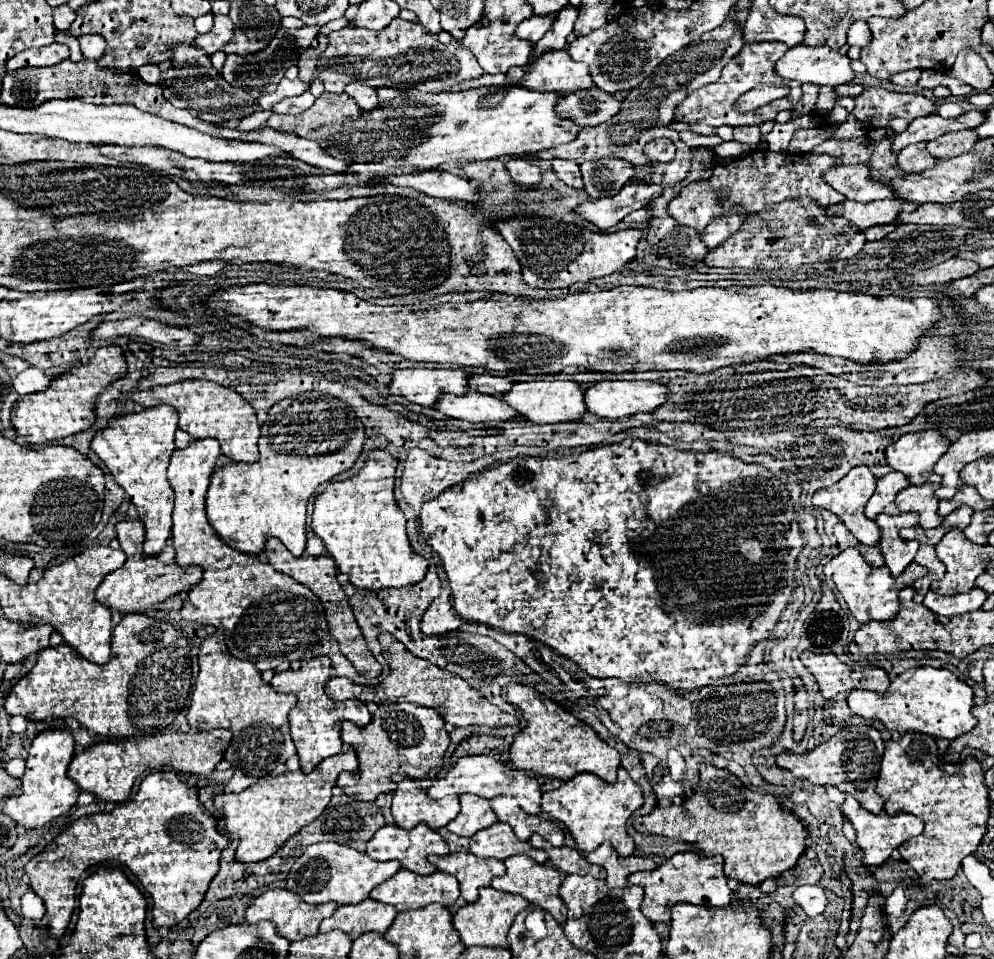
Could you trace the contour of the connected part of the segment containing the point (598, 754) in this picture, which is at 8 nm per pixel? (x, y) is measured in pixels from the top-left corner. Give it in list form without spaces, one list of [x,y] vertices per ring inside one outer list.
[[[512,685],[508,689],[506,701],[518,707],[522,717],[526,719],[526,727],[516,735],[510,747],[510,759],[518,769],[548,775],[562,781],[572,779],[574,775],[584,771],[594,773],[608,783],[616,781],[616,771],[620,767],[620,753],[614,747],[606,745],[590,725],[582,723],[572,713],[564,711],[552,699],[548,699],[546,695],[538,693],[528,685]]]

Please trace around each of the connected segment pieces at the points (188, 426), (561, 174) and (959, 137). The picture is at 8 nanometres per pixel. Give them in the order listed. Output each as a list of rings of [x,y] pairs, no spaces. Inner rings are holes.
[[[186,379],[172,385],[158,385],[154,389],[142,391],[134,399],[142,407],[154,405],[172,405],[180,415],[180,429],[190,433],[192,439],[206,439],[214,437],[222,445],[222,453],[234,463],[254,463],[258,461],[258,437],[260,425],[256,421],[256,413],[242,395],[234,389],[222,387],[214,381],[202,379]]]
[[[552,159],[552,171],[556,173],[556,177],[560,181],[564,181],[568,187],[574,189],[584,189],[582,177],[580,177],[580,167],[576,161],[568,161],[568,159]]]
[[[962,131],[962,133],[946,133],[934,141],[928,143],[928,151],[932,157],[954,157],[960,153],[966,153],[968,149],[974,147],[974,143],[978,141],[978,135],[972,131]]]

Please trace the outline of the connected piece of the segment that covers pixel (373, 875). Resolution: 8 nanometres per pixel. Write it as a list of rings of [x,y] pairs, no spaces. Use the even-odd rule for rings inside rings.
[[[314,843],[310,845],[292,865],[290,873],[288,873],[288,889],[294,891],[296,895],[300,895],[306,903],[328,903],[334,901],[338,905],[352,905],[352,903],[362,903],[364,899],[368,899],[370,891],[374,887],[378,887],[380,883],[384,883],[386,879],[390,879],[402,865],[398,861],[374,861],[370,859],[366,853],[356,851],[348,845],[340,845],[340,843]]]

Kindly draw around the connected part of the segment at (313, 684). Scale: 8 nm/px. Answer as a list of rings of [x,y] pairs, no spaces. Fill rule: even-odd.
[[[320,655],[320,657],[312,657],[308,661],[300,661],[300,665],[296,669],[290,667],[282,673],[276,673],[270,683],[276,691],[296,693],[296,697],[298,697],[296,707],[288,715],[288,721],[290,721],[292,741],[298,749],[298,757],[300,757],[300,765],[302,765],[304,773],[310,773],[322,759],[340,753],[340,745],[341,747],[343,745],[340,723],[344,719],[350,717],[350,721],[356,725],[368,725],[372,719],[366,705],[359,700],[330,701],[324,693],[324,685],[328,679],[330,679],[330,657]]]

